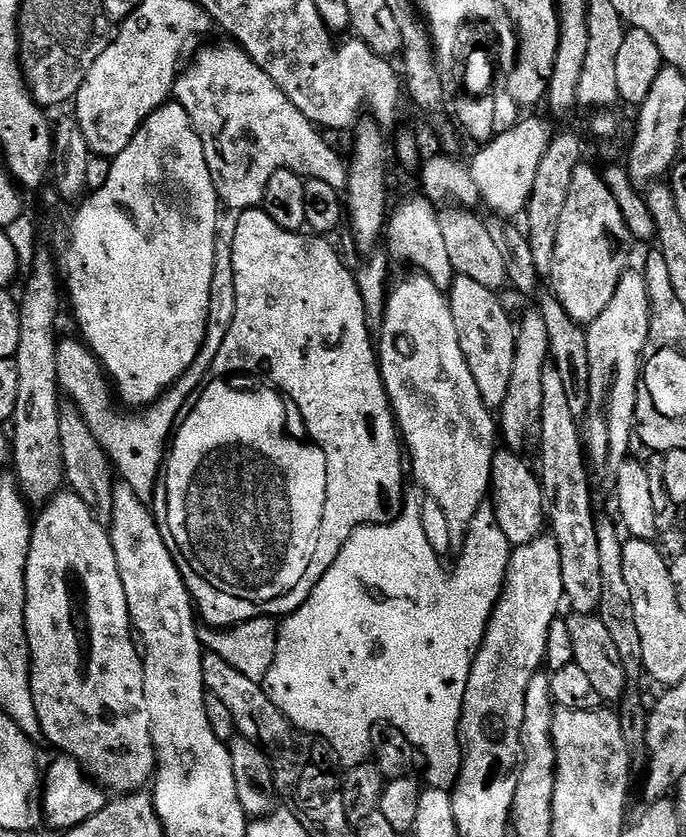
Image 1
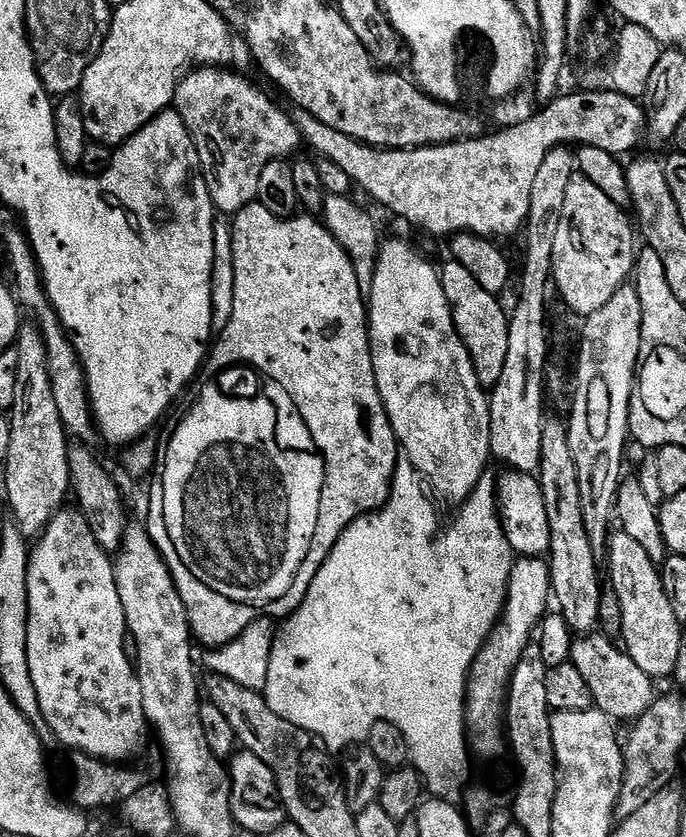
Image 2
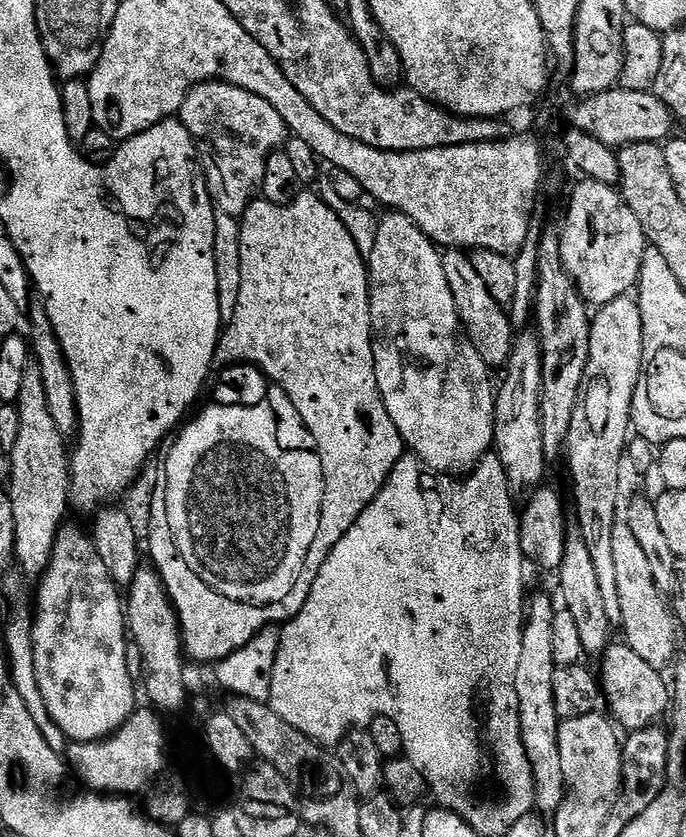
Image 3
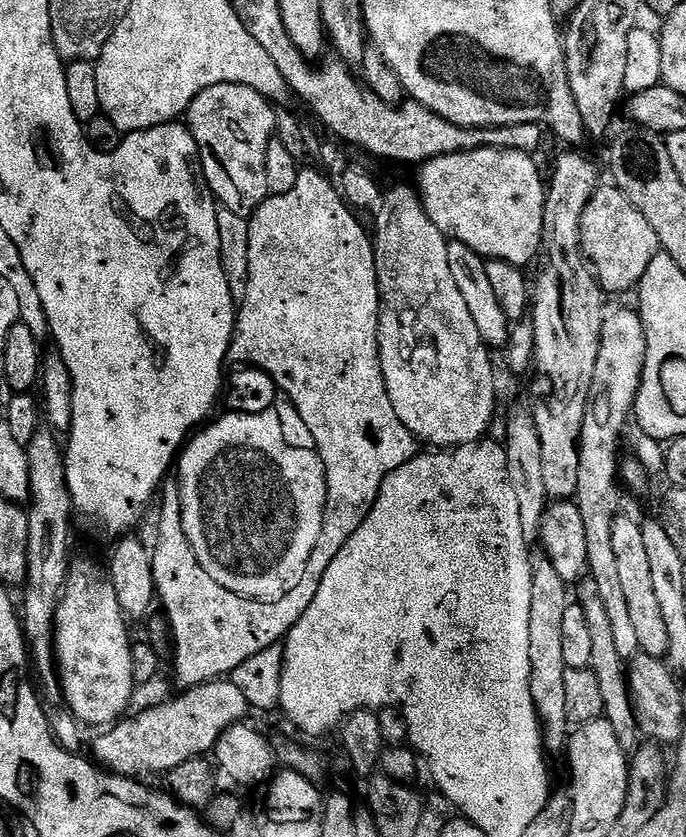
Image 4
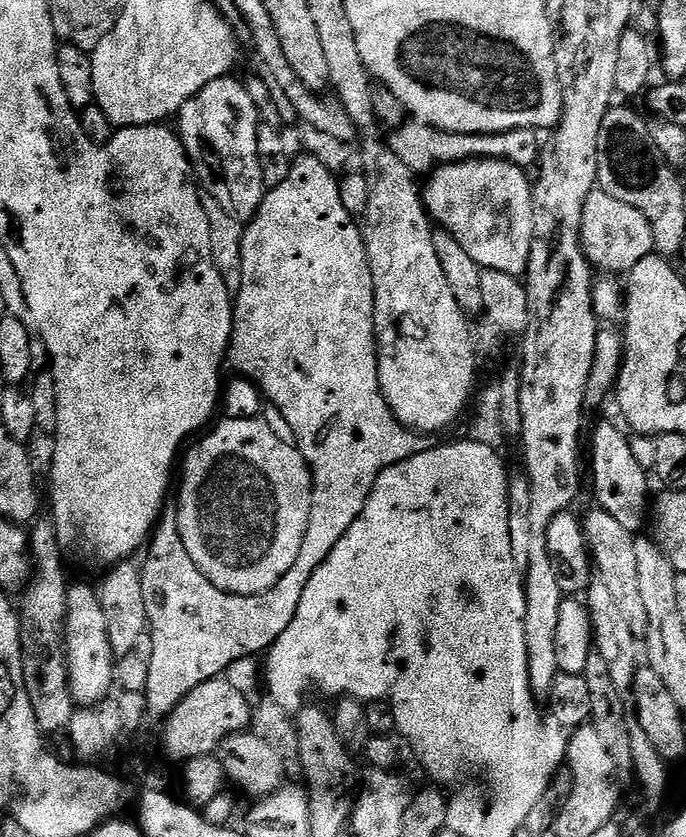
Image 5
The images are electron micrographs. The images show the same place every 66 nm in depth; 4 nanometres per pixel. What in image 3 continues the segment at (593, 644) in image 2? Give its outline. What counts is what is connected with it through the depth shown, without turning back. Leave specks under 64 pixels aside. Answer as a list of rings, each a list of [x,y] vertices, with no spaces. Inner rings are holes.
[[[615,642],[609,643],[607,648],[604,649],[602,659],[599,661],[600,672],[598,668],[598,676],[602,681],[602,692],[608,700],[612,703],[612,708],[616,711],[615,719],[619,721],[621,725],[629,724],[629,729],[637,730],[642,728],[647,728],[649,726],[655,725],[656,720],[660,715],[667,713],[670,708],[670,684],[669,681],[663,680],[661,669],[650,666],[650,662],[646,662],[643,658],[638,658],[638,654],[634,651],[630,645],[626,642],[620,642],[620,644],[615,644]]]

